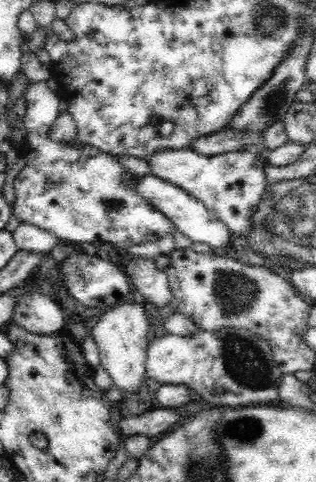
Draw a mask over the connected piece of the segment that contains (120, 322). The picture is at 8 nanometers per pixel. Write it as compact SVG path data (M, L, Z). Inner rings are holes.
M138 300L124 301L110 306L101 314L89 329L89 334L94 338L100 351L100 362L106 372L114 380L113 387L120 388L122 392L138 392L142 390L142 382L145 382L146 353L151 339L153 326L148 321L148 314L144 308L144 302Z

